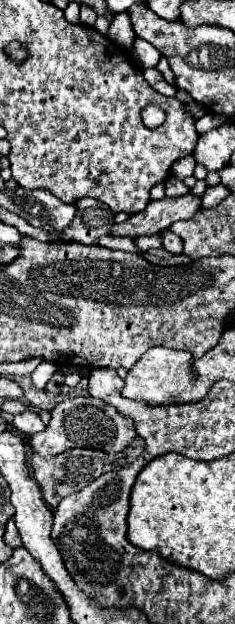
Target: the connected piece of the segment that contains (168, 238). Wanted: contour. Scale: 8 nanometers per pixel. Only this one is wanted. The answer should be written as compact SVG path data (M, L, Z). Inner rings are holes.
M162 230L160 236L162 236L164 249L170 250L170 252L174 252L174 254L180 254L180 252L182 252L182 240L180 240L176 234L172 234L170 230Z

